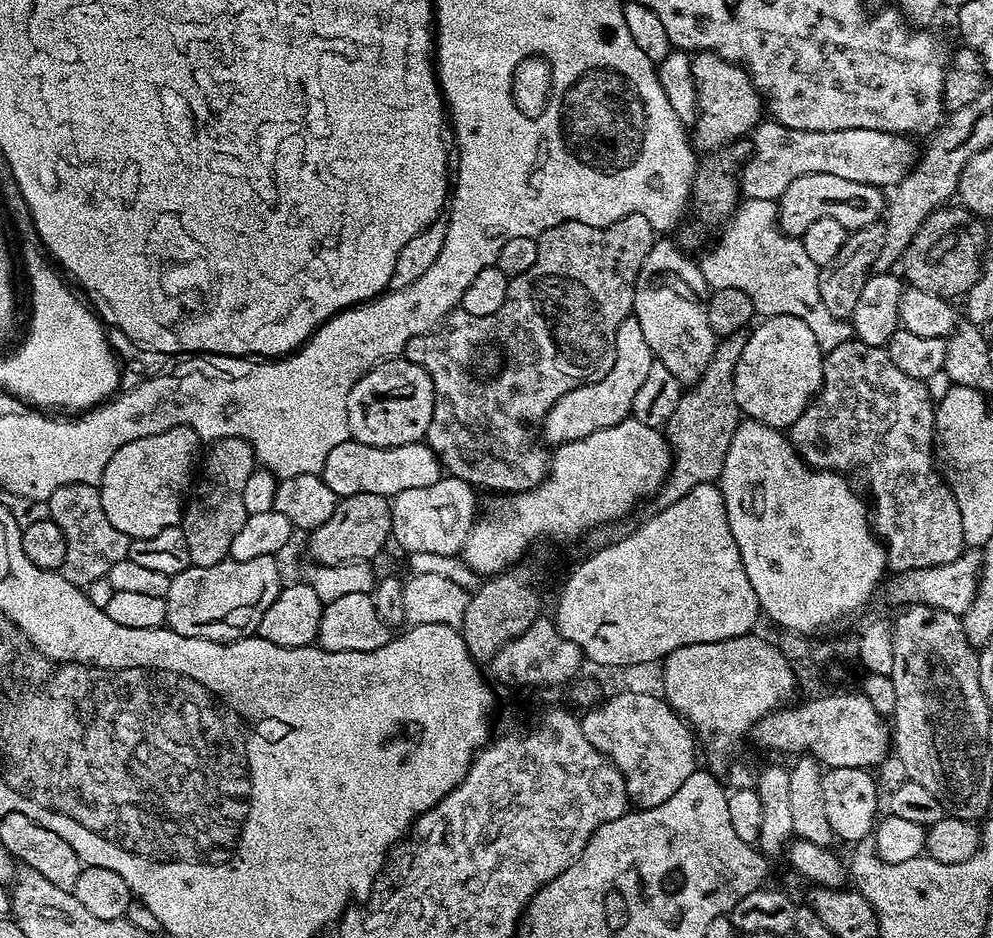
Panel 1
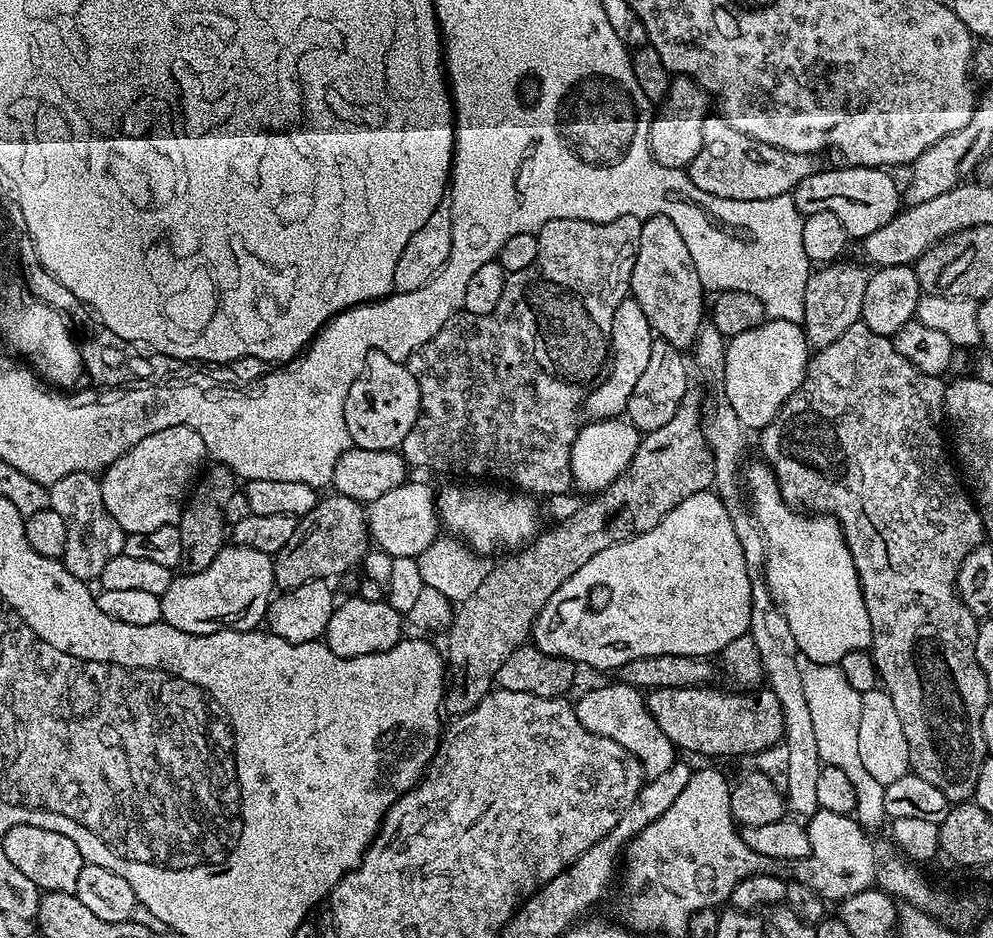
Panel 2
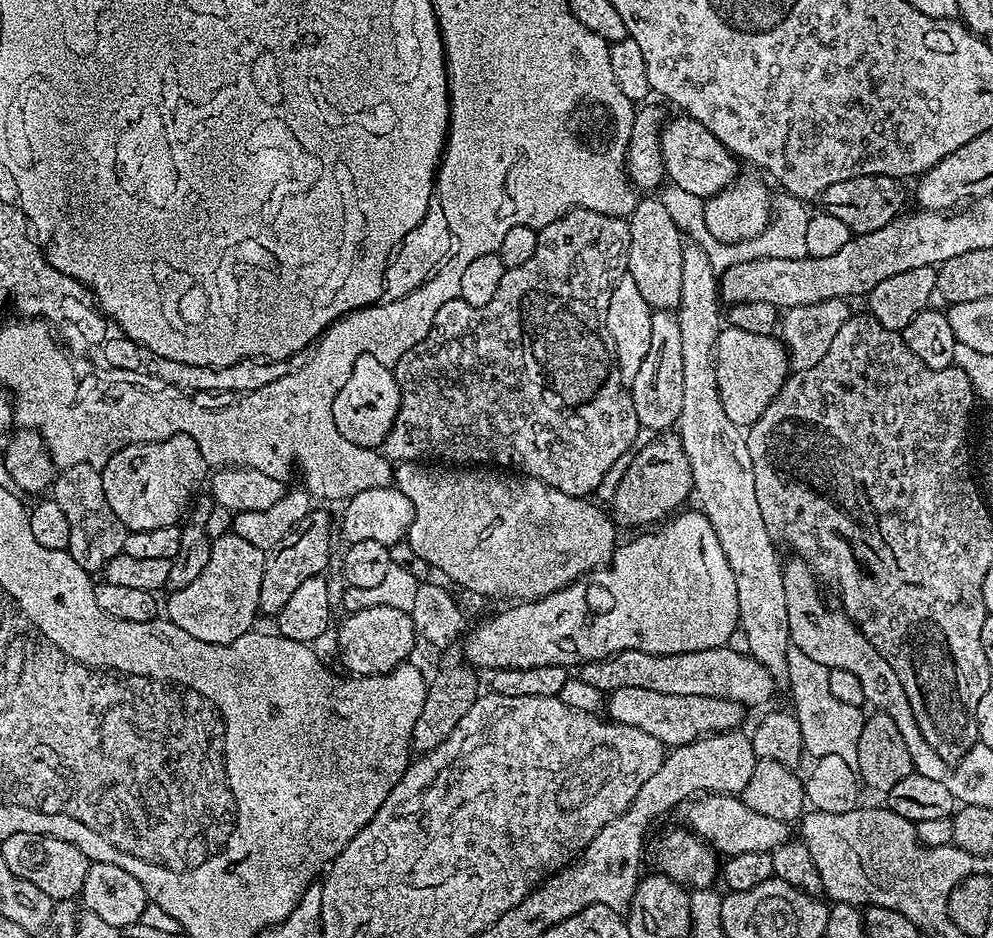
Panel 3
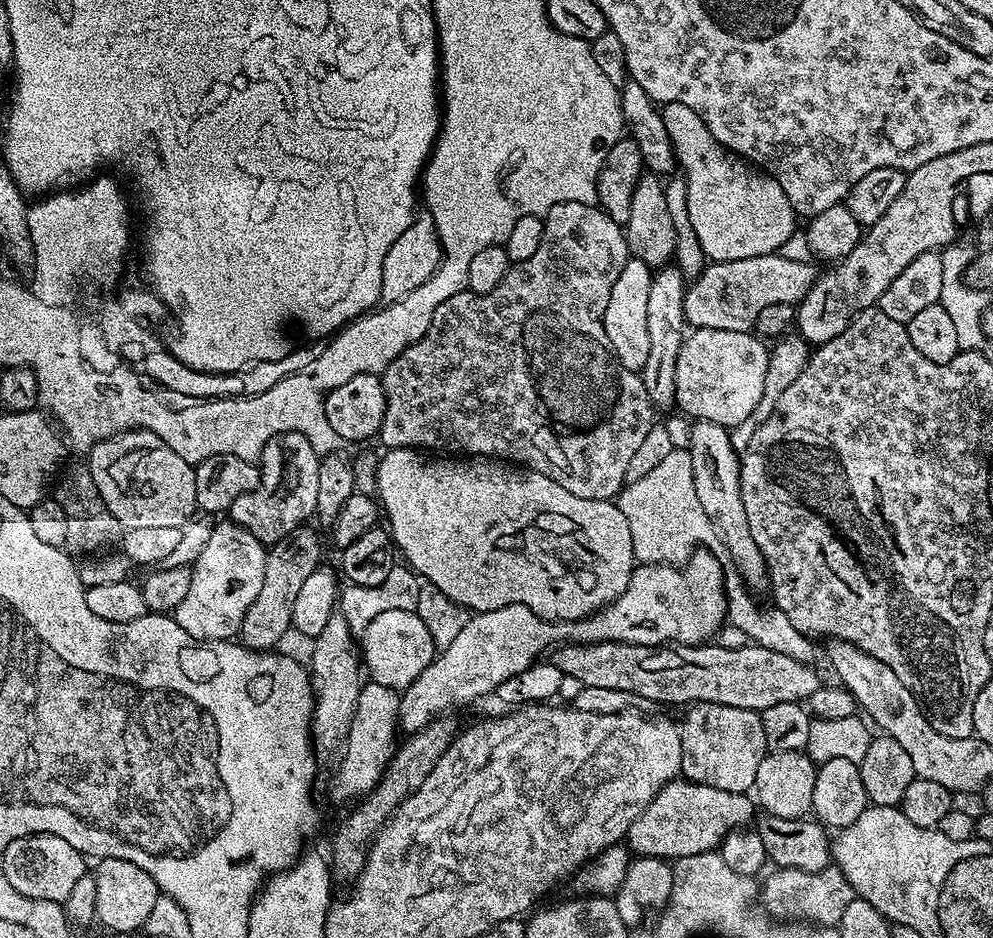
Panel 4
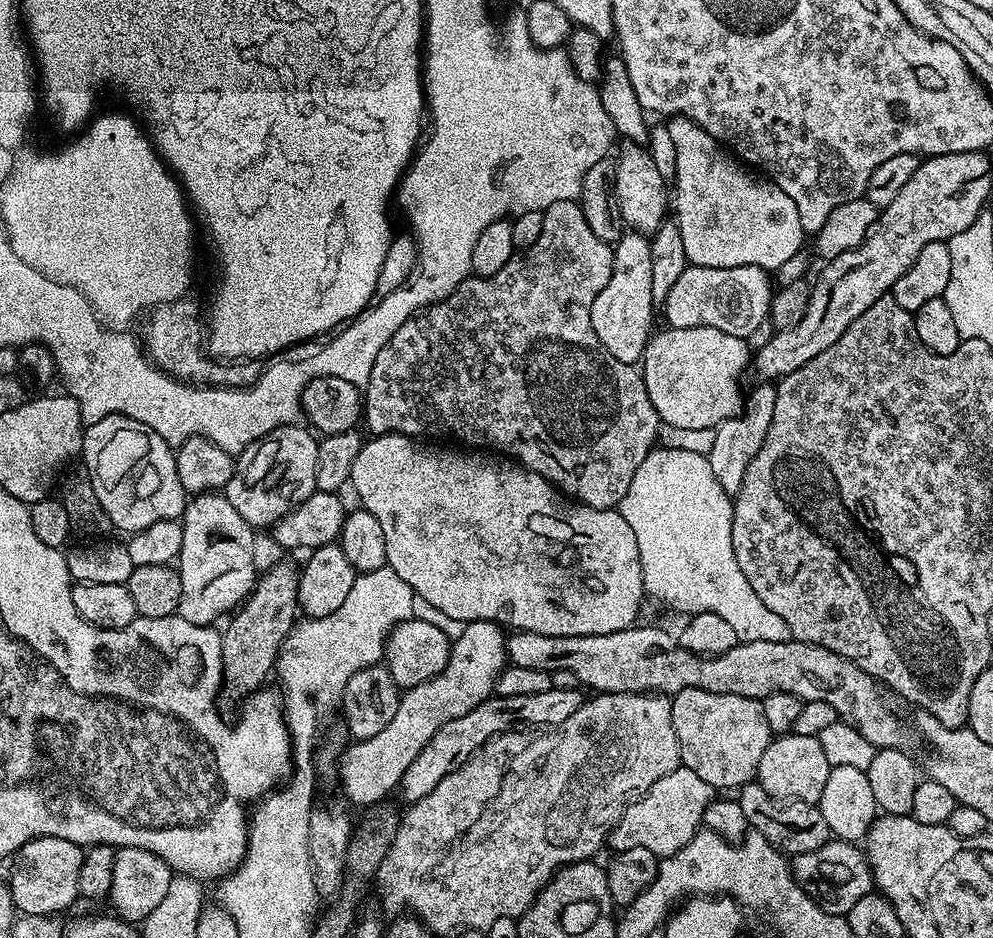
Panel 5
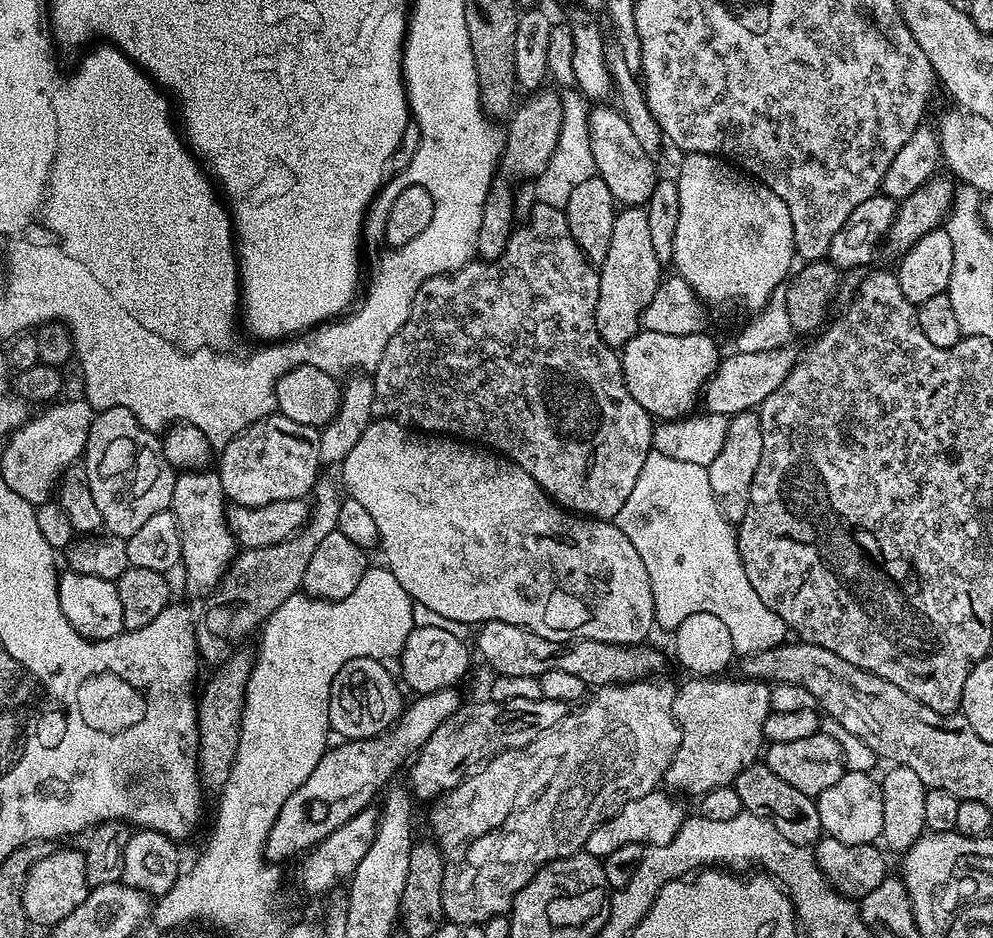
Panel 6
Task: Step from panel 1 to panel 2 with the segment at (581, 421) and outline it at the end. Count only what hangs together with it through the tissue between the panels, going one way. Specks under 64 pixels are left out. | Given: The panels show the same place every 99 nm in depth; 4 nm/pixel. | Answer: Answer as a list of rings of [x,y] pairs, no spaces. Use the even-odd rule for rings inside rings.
[[[631,298],[621,302],[618,310],[614,310],[612,359],[608,375],[584,399],[582,405],[583,411],[587,415],[589,412],[589,417],[592,420],[614,420],[623,417],[627,413],[630,394],[634,394],[634,386],[638,386],[638,377],[646,371],[653,339],[654,333],[646,314],[642,314],[642,306],[638,306],[638,302]]]

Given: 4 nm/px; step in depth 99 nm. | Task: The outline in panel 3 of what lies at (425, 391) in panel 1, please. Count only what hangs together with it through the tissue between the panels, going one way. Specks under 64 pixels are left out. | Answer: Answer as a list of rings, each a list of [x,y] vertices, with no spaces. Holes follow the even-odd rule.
[[[369,352],[362,354],[358,362],[354,362],[350,378],[346,378],[346,386],[342,386],[338,398],[334,398],[334,426],[338,426],[338,434],[359,448],[379,449],[390,434],[399,410],[400,387],[396,384],[395,371]]]

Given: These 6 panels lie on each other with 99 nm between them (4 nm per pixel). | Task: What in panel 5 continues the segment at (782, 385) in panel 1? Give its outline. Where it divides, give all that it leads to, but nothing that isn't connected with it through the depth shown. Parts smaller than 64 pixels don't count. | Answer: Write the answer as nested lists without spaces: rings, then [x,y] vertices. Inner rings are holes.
[[[694,326],[693,328],[665,327],[664,332],[657,331],[651,337],[642,357],[642,375],[646,394],[650,394],[650,402],[660,416],[661,424],[681,427],[687,430],[716,429],[724,420],[740,413],[746,399],[740,393],[740,379],[744,371],[750,368],[750,344],[745,337],[725,334],[723,330],[710,326]]]

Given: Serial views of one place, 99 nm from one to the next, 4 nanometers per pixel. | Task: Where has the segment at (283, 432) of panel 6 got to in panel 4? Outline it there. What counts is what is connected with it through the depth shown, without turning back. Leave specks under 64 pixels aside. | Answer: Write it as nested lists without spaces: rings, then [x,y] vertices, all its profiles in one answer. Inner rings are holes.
[[[284,432],[280,436],[275,436],[259,454],[258,467],[260,470],[260,485],[233,502],[227,510],[231,523],[242,526],[254,538],[258,538],[261,544],[271,546],[277,544],[286,534],[290,534],[295,528],[307,525],[308,519],[311,521],[316,514],[318,506],[318,474],[321,457],[306,442],[306,438],[297,432]]]

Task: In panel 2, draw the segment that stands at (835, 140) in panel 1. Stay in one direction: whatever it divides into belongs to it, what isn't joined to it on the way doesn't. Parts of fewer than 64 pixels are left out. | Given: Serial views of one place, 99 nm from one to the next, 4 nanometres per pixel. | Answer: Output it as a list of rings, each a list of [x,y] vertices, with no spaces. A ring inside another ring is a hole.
[[[709,115],[702,126],[702,150],[688,163],[689,178],[706,194],[735,200],[765,200],[787,196],[800,180],[818,170],[815,155],[794,154],[781,148],[758,142],[730,126],[723,116]]]

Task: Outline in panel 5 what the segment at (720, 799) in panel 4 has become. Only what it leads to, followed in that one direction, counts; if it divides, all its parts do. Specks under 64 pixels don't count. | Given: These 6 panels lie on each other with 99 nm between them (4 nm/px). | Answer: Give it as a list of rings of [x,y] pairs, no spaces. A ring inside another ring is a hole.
[[[686,767],[670,770],[663,778],[658,778],[642,798],[638,798],[618,818],[618,822],[608,835],[606,844],[613,853],[634,850],[634,846],[643,846],[658,858],[672,856],[690,838],[694,838],[696,831],[704,823],[706,806],[714,799],[714,789],[710,782],[702,782],[699,772]]]

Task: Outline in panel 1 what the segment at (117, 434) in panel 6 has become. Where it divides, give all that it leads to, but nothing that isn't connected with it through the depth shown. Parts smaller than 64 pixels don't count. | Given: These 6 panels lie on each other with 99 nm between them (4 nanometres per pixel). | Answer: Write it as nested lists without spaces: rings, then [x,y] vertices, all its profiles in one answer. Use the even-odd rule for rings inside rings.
[[[186,425],[162,430],[162,434],[150,434],[146,438],[138,438],[134,442],[126,442],[110,462],[106,462],[106,470],[99,482],[102,510],[106,510],[106,518],[110,518],[117,530],[122,530],[132,540],[154,538],[154,534],[162,534],[162,530],[175,528],[181,523],[186,497],[194,484],[194,473],[202,456],[200,435]]]

